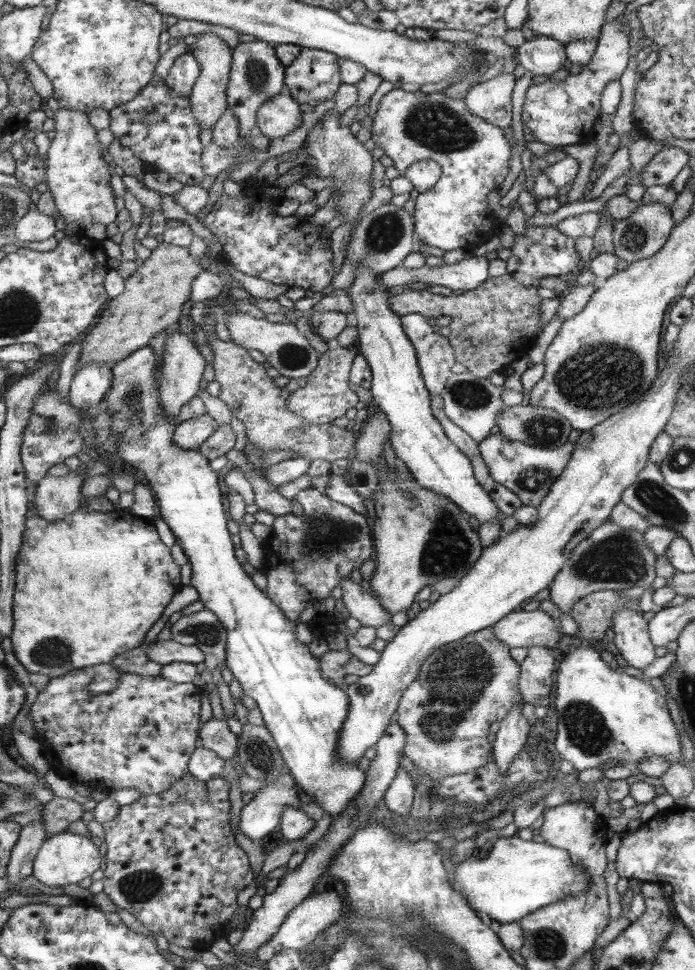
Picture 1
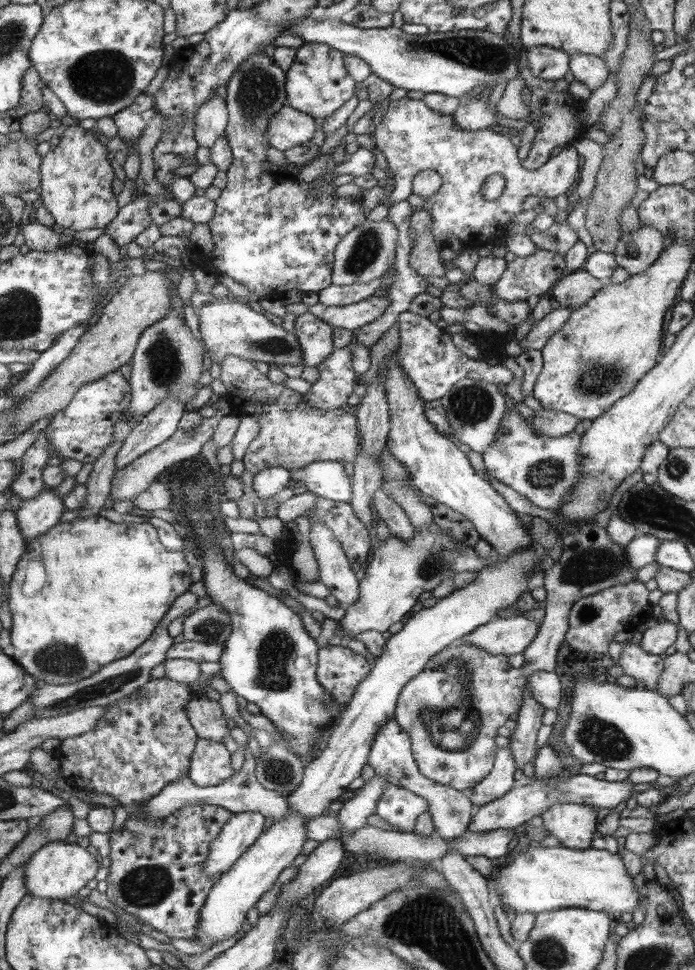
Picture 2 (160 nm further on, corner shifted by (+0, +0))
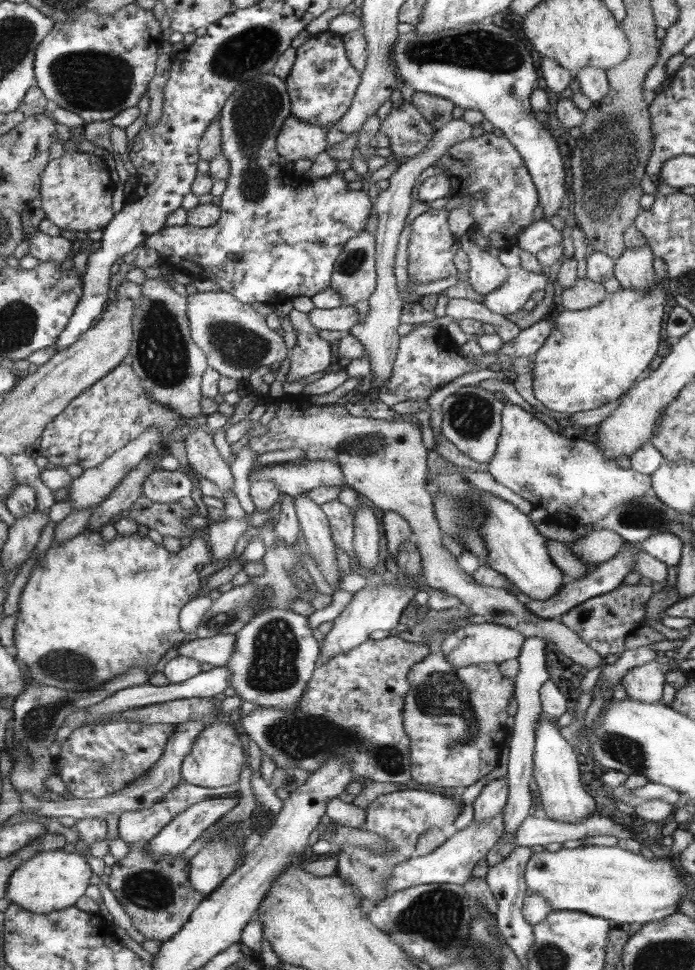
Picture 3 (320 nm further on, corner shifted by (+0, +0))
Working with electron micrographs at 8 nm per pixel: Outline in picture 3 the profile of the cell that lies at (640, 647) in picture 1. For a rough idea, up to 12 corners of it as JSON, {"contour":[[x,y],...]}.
{"contour":[[654,661],[622,678],[627,697],[660,704],[665,674],[675,667]]}

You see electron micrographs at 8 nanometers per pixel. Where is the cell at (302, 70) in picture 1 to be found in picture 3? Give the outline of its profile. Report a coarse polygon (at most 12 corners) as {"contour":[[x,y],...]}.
{"contour":[[327,30],[297,48],[284,81],[291,115],[326,129],[361,84]]}

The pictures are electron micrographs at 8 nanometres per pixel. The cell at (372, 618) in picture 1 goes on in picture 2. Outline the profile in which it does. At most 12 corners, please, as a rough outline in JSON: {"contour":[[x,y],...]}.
{"contour":[[323,522],[308,540],[319,581],[346,608],[359,597],[350,559]]}

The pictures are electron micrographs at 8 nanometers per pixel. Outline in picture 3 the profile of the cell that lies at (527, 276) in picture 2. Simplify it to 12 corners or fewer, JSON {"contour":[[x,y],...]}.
{"contour":[[514,268],[506,282],[484,296],[484,306],[502,316],[521,312],[543,274]]}

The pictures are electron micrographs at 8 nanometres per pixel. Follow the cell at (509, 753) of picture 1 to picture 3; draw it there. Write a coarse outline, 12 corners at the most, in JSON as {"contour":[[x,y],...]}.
{"contour":[[505,776],[485,785],[473,802],[472,822],[503,812],[509,786]]}

